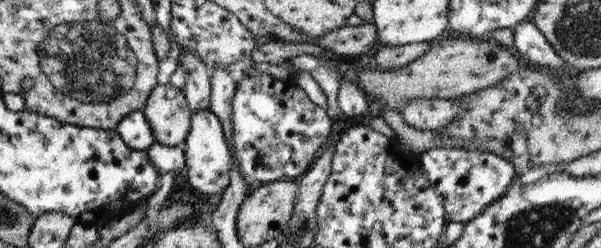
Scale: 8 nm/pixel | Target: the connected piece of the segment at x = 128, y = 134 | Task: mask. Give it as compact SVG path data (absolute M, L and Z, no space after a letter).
M143 110L131 112L123 117L115 129L121 140L129 148L137 151L146 151L156 142L153 131L143 115Z

